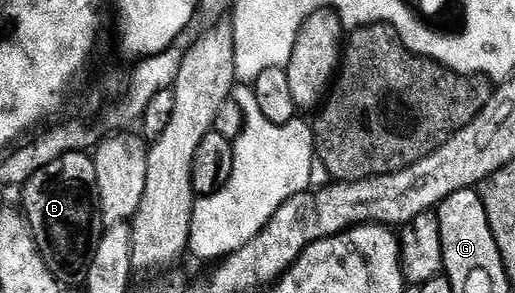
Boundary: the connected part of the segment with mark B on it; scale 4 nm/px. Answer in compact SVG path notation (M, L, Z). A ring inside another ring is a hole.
M88 153L61 155L53 164L48 164L31 176L23 186L25 192L24 217L50 270L61 274L73 274L84 267L91 250L89 229L95 224L95 202L91 197L90 175L93 160ZM61 273L61 274L60 274Z

